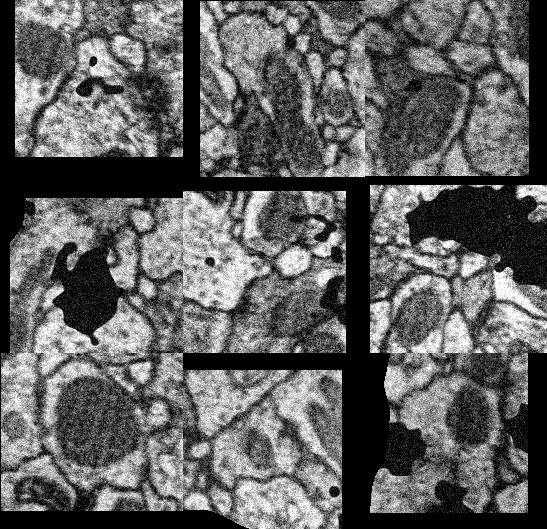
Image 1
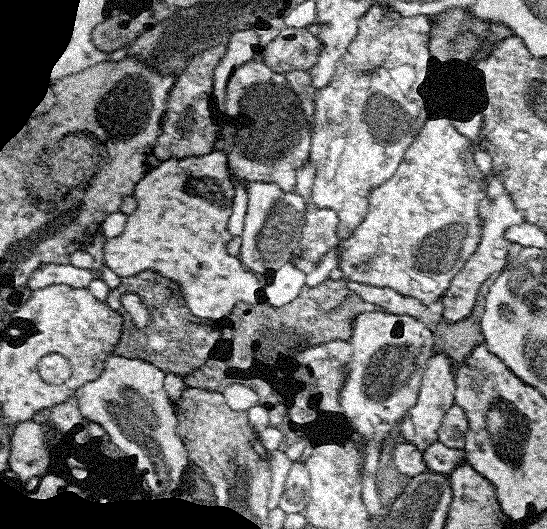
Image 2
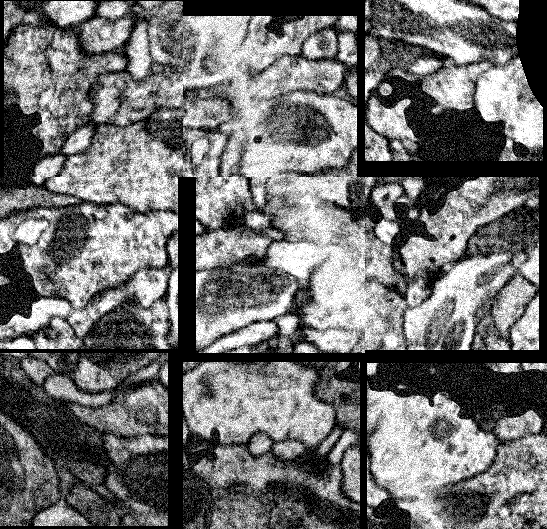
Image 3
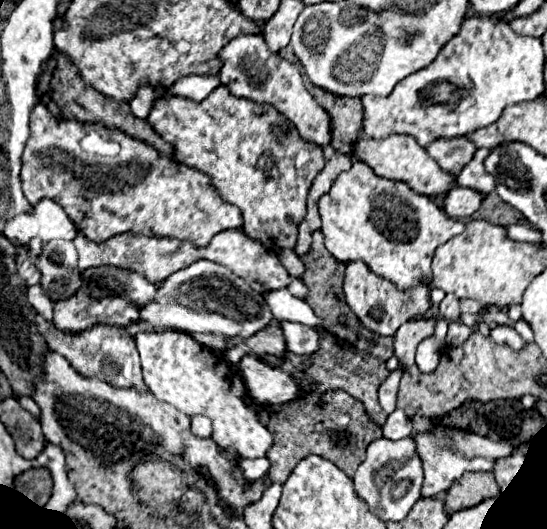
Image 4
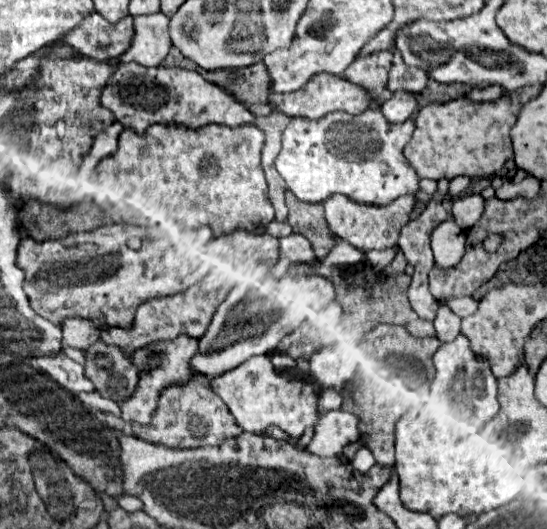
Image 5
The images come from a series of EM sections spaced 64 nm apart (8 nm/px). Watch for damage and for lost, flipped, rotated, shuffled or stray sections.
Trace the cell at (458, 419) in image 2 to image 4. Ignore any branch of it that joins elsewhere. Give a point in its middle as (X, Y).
(453, 155)

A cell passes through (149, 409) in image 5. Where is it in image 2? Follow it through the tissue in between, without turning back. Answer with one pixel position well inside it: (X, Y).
(264, 136)

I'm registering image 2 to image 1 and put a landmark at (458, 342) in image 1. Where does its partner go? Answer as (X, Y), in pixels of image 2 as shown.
(437, 396)

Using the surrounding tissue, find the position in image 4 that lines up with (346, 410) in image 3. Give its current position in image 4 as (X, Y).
(283, 449)

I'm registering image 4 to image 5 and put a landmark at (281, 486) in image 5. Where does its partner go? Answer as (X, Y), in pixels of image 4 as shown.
(168, 451)

